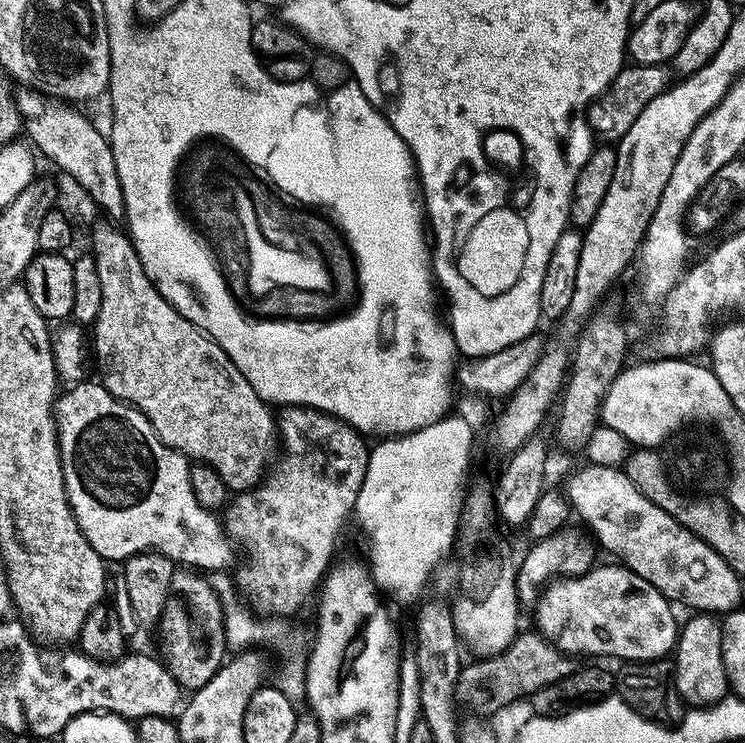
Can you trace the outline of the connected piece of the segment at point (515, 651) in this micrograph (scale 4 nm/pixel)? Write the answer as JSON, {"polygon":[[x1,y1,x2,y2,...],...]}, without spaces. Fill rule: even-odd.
{"polygon":[[521,631,505,649,495,654,485,655,485,660,476,660,473,664,465,663,460,670,460,677,456,683,456,694,461,701,468,703,471,713,481,717,489,718,495,712,500,712,503,708,511,706,515,700,530,698,542,686,550,686,550,682,558,682,558,678,566,678,571,672,575,672,578,664,571,655,556,648,551,641,539,631]]}

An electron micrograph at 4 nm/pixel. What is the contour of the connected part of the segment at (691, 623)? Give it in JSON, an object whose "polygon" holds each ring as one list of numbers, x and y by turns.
{"polygon":[[692,614,679,629,679,640,674,649,676,689,688,706,716,704,729,695,726,670,722,666,722,630,720,620,712,614]]}

